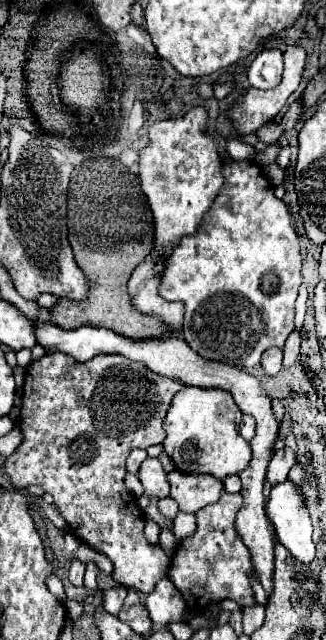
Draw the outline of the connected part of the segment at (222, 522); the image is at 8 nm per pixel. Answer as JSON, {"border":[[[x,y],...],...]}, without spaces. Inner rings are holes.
{"border":[[[223,492],[219,502],[201,508],[197,516],[197,532],[185,538],[171,562],[169,578],[183,592],[190,610],[202,610],[213,603],[219,603],[225,598],[239,602],[239,606],[255,604],[253,590],[247,582],[247,574],[253,574],[250,553],[243,546],[235,529],[236,514],[243,503],[240,493]]]}

